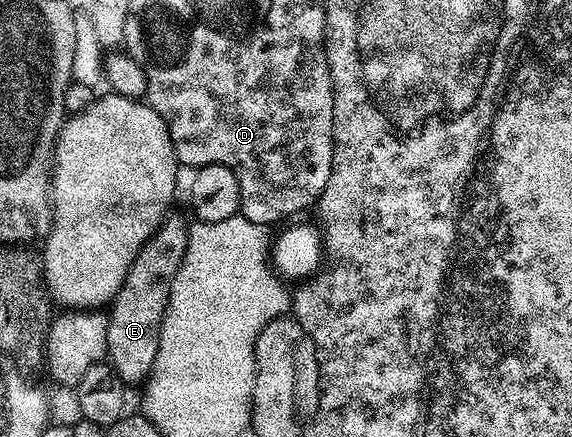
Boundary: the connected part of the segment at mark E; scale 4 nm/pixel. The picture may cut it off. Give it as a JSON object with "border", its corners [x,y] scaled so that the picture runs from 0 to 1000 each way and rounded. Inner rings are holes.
{"border":[[[308,487],[297,490],[281,519],[253,554],[189,714],[187,805],[189,828],[215,874],[247,881],[267,849],[278,808],[281,746],[288,709],[295,703],[299,652],[327,565],[330,519]]]}

